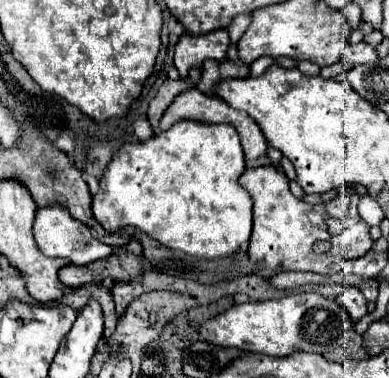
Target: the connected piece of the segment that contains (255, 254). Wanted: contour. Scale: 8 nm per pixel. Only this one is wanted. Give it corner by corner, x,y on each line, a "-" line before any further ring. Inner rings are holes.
265,166
265,168
251,168
247,170
241,178
239,178
239,184
249,192
249,196
253,198
253,234
251,234
251,240
249,240
249,260
253,262
263,262
265,266
261,266
261,276
265,280
271,278
271,274
277,274
279,272
291,272
291,270
299,270
299,272
317,272
317,274
337,274
341,272
341,262
345,260
353,260
357,258
361,252
367,252
373,242
371,242
371,236
369,236
369,226
359,218
357,210
349,210
349,208
355,208
355,198
359,196
353,196
349,194
349,202
347,202
347,208
341,204
337,204
337,196
325,204
307,204
299,198
295,198
289,190
289,180
283,172
275,170
275,166
-
327,218
341,218
341,220
347,220
347,228
343,230
343,234
339,236
331,236
329,234
329,226
327,226
-
317,240
331,240
331,250
325,252
325,254
315,254
311,250
311,246
317,242

